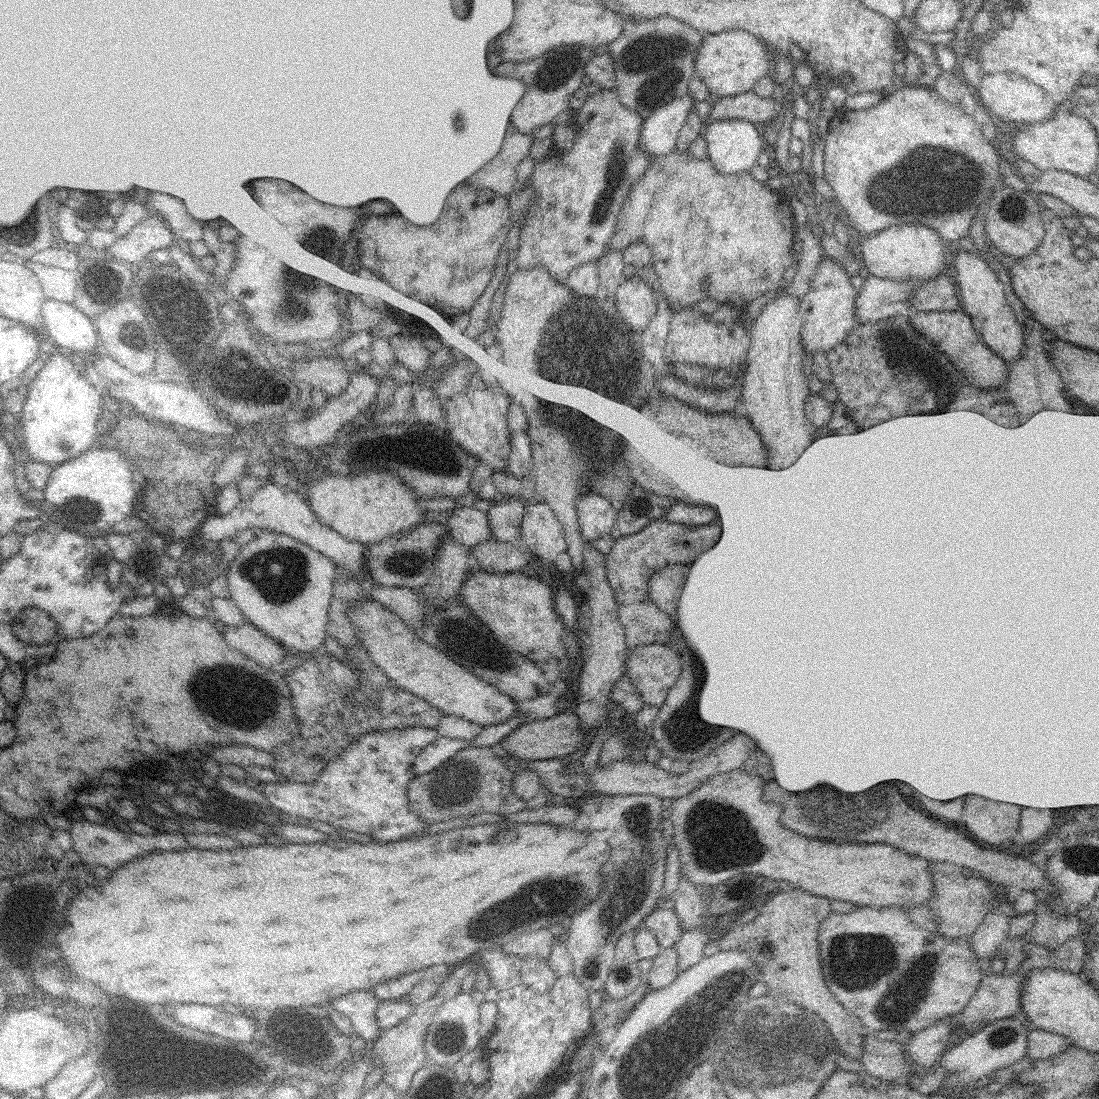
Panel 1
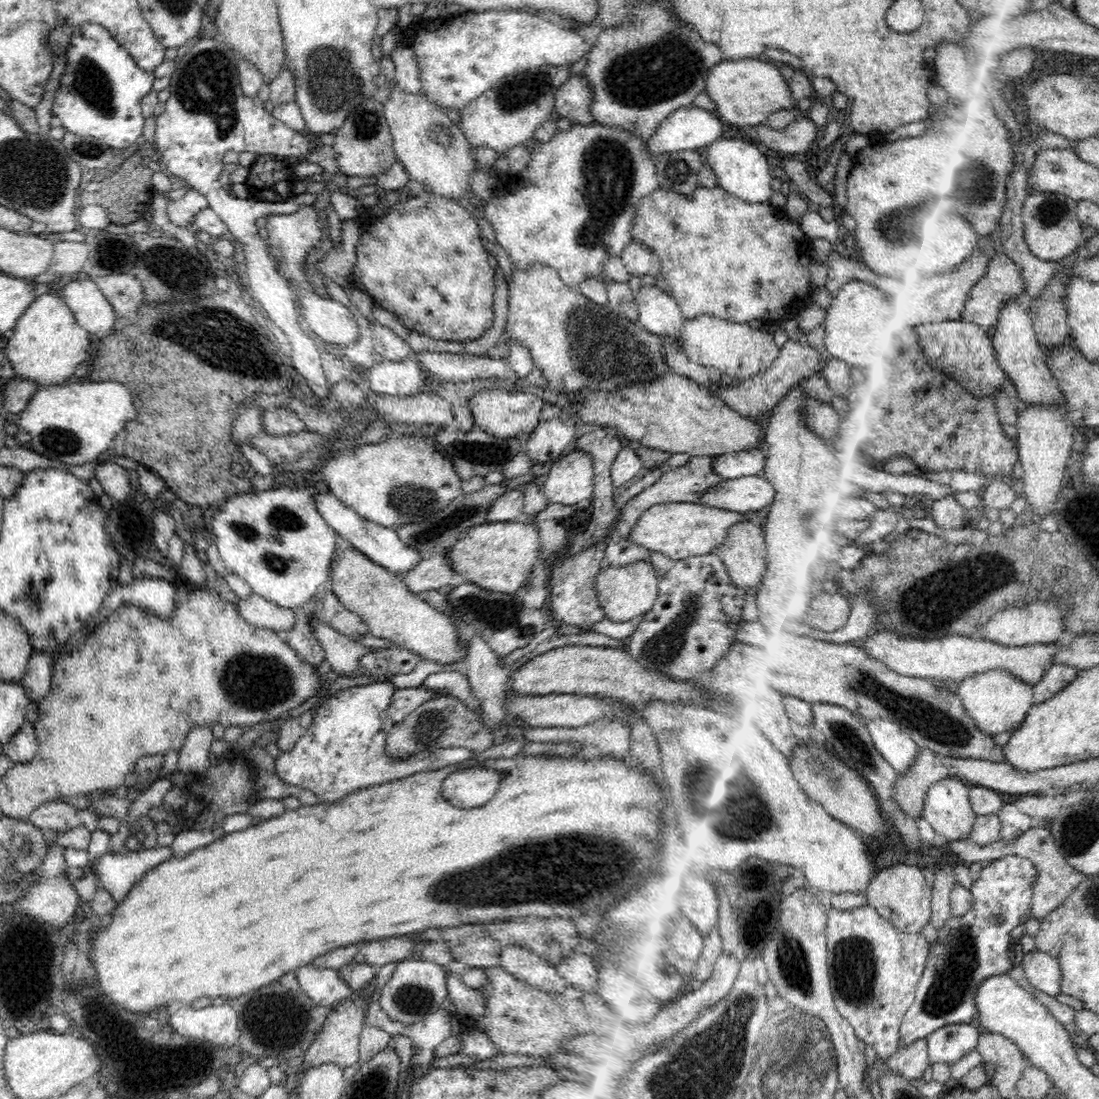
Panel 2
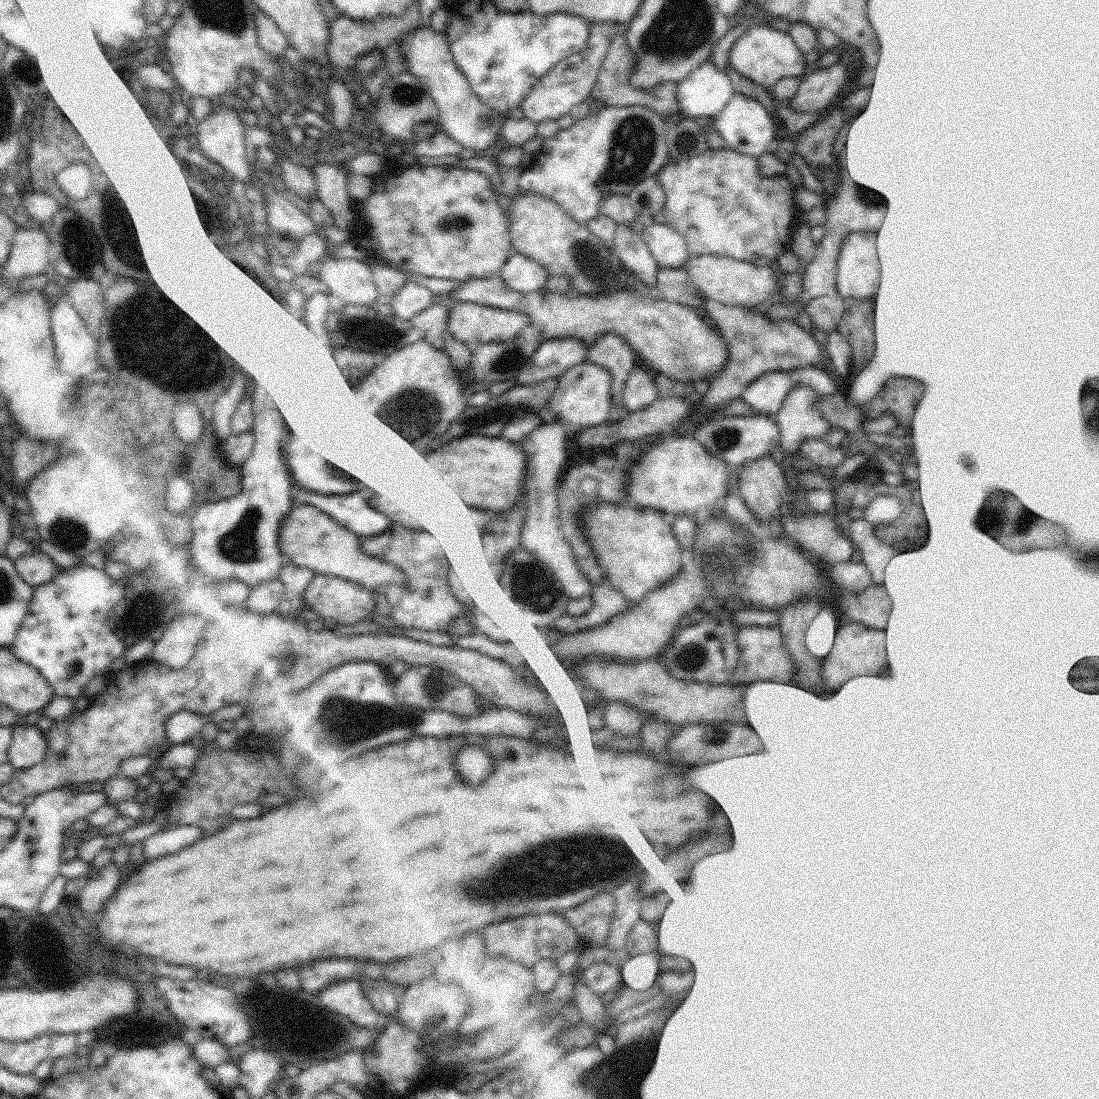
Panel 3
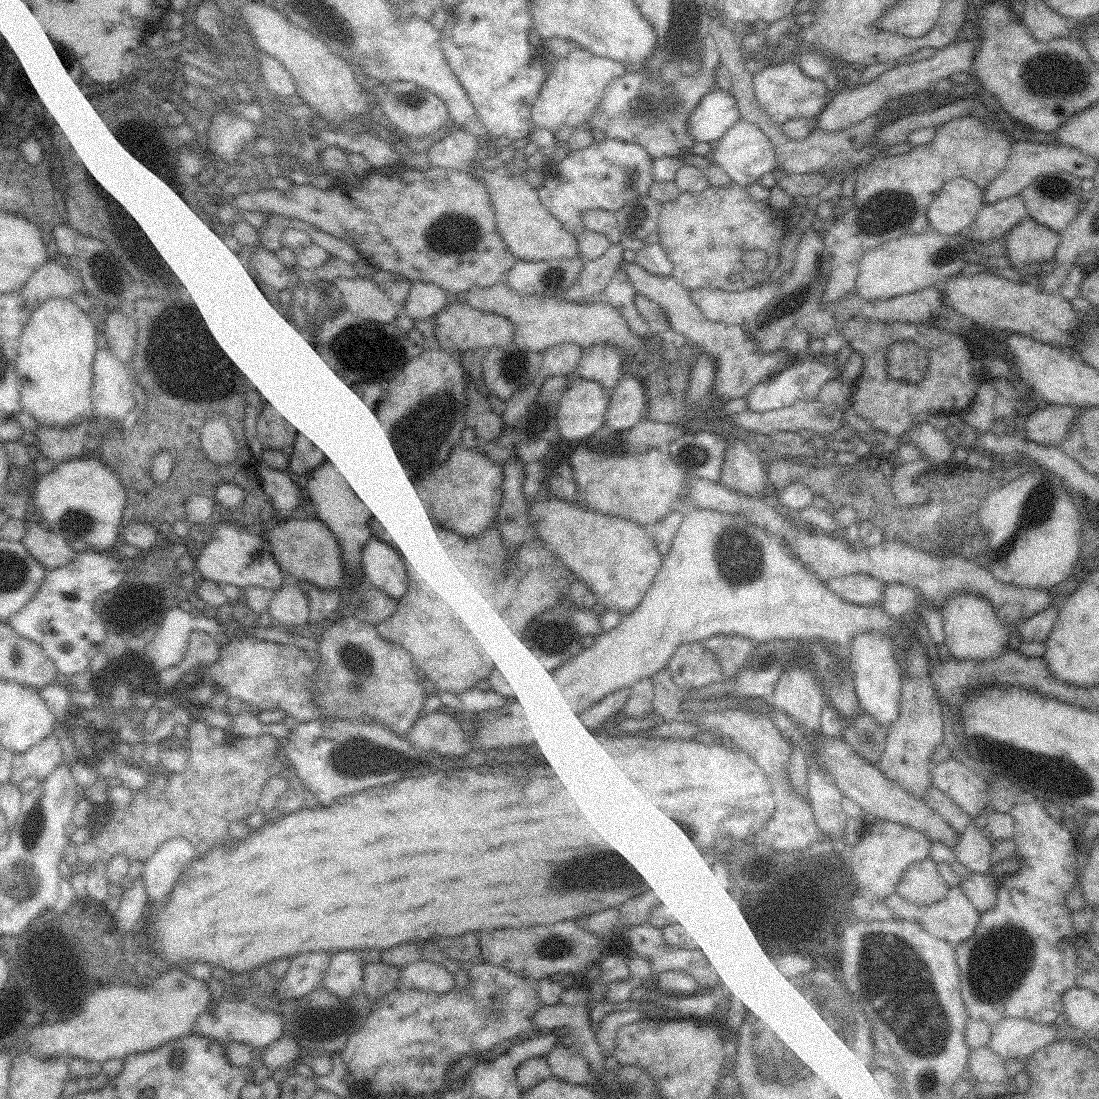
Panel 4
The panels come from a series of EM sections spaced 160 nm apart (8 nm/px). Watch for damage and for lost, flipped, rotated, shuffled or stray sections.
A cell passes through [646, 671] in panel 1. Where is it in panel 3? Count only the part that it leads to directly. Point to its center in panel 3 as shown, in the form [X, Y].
[638, 553]

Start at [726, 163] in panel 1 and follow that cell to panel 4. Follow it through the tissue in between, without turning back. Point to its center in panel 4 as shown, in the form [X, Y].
[744, 152]

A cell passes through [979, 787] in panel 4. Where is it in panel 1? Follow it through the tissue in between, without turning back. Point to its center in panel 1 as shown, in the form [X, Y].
[994, 820]

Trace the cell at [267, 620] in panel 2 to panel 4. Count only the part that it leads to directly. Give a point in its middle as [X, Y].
[290, 607]

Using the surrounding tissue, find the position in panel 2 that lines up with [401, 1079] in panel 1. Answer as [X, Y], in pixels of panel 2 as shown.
[350, 1047]

